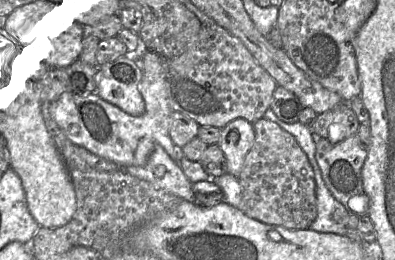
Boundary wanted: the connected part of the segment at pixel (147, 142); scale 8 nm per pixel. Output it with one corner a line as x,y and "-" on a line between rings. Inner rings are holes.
146,50
137,59
137,64
143,73
139,84
139,91
145,101
143,115
132,116
102,99
96,92
89,95
64,93
50,103
50,114
72,143
113,163
143,166
155,145
160,145
180,165
184,156
182,147
175,145
169,134
173,110
169,104
167,60
154,51

